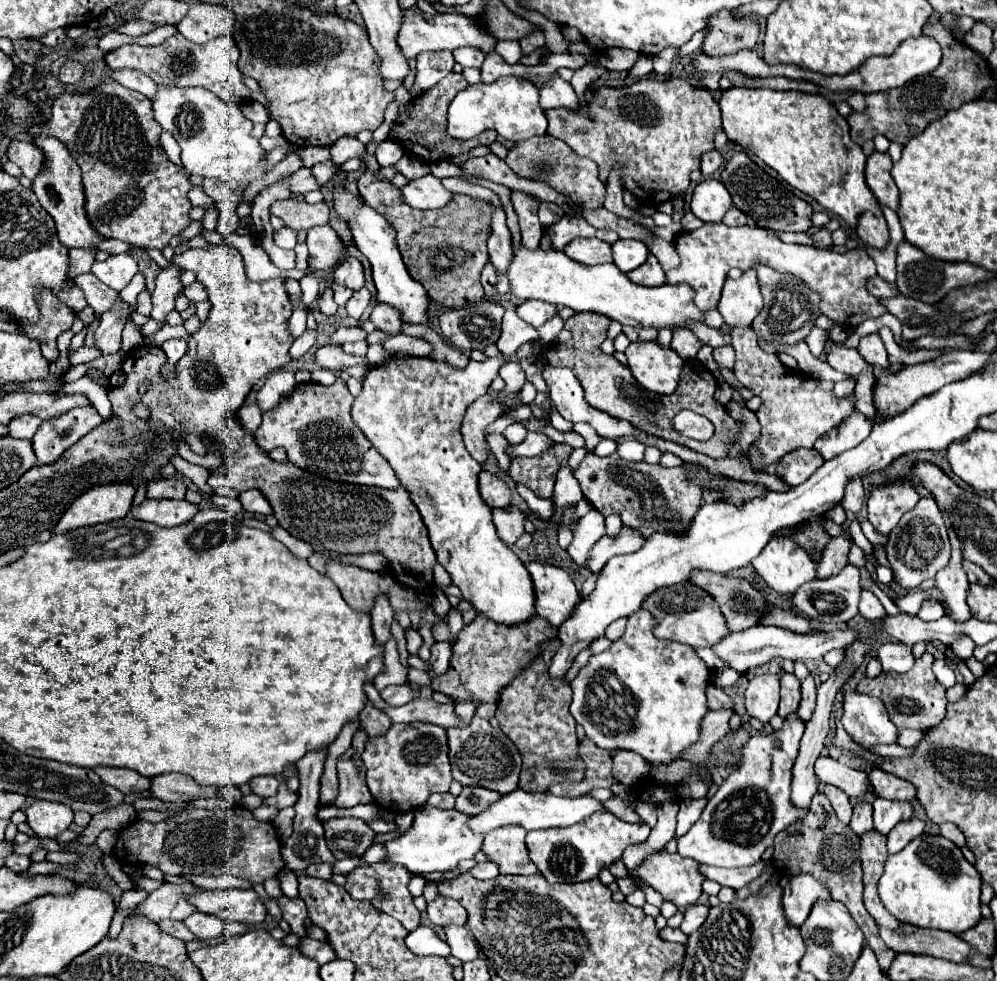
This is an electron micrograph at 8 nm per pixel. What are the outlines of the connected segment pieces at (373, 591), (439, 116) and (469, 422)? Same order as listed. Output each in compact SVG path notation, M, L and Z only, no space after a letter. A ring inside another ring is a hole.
M333 553L331 559L327 561L325 575L331 581L335 581L345 601L353 609L361 609L361 611L371 611L373 597L379 593L387 593L387 589L397 585L391 573L379 575L377 571L369 571L369 569L361 569L361 567L343 563L339 561L337 553Z
M449 73L437 85L427 89L421 97L418 97L419 99L411 100L400 110L398 118L391 127L389 139L399 141L405 147L405 151L409 151L411 155L421 157L425 161L431 161L431 163L439 161L439 159L445 159L445 157L461 155L465 151L471 151L477 145L491 145L493 141L497 141L497 137L483 137L483 143L465 143L465 141L457 141L457 139L451 139L451 137L433 137L433 133L443 133L445 131L449 103L453 101L453 95L457 95L465 87L467 87L467 81L461 73ZM429 117L433 117L433 121Z
M481 395L479 399L475 399L463 419L461 425L461 435L465 441L467 451L471 453L471 457L479 463L485 463L487 459L487 441L485 441L485 427L489 423L493 423L497 417L503 415L501 405L497 403L495 397Z

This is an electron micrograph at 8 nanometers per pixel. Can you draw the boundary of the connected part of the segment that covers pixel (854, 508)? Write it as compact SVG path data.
M851 479L845 487L845 497L841 501L841 505L845 507L847 511L847 523L843 525L843 529L849 529L849 523L853 517L857 517L857 513L861 511L863 507L863 497L865 497L865 491L863 491L863 481L861 479Z

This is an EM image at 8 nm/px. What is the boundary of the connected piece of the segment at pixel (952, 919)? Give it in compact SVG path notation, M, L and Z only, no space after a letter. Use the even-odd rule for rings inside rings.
M919 835L915 837L905 849L901 849L895 855L889 855L885 863L885 873L879 879L879 897L885 905L885 909L895 915L901 923L909 923L913 927L921 929L939 929L949 931L953 935L961 935L963 931L975 927L981 921L981 875L979 871L963 857L961 849L941 837L941 835Z

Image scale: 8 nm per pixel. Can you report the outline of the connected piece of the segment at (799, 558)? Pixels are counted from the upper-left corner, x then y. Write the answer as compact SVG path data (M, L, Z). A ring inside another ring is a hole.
M775 535L761 555L753 559L757 575L779 595L793 595L803 583L815 579L815 563L785 535Z

